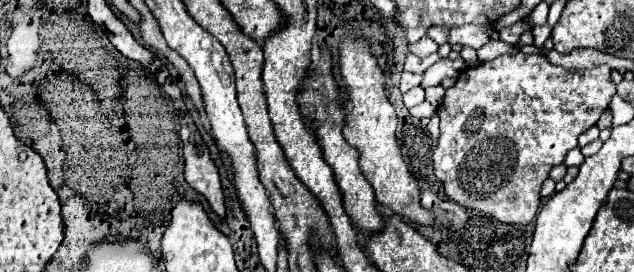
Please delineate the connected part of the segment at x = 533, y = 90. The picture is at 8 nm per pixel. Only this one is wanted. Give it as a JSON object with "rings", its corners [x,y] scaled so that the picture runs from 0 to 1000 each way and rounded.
{"rings":[[[811,195],[811,202],[789,202],[776,224],[757,232],[757,246],[738,246],[722,276],[722,298],[716,320],[710,320],[700,349],[697,386],[691,393],[691,423],[694,423],[694,511],[691,511],[691,540],[685,555],[685,643],[697,665],[700,680],[700,710],[707,717],[707,732],[719,739],[722,754],[735,761],[735,768],[751,768],[760,776],[767,790],[782,798],[792,820],[836,820],[852,761],[852,695],[855,673],[864,658],[864,636],[874,607],[890,599],[893,563],[899,548],[905,548],[912,533],[912,504],[915,489],[921,489],[924,474],[931,474],[934,460],[943,452],[950,408],[956,408],[962,357],[972,342],[972,313],[962,298],[962,246],[946,239],[937,254],[924,254],[924,261],[896,261],[890,246],[877,246],[871,232],[864,232],[864,217],[858,202],[839,195]]]}

